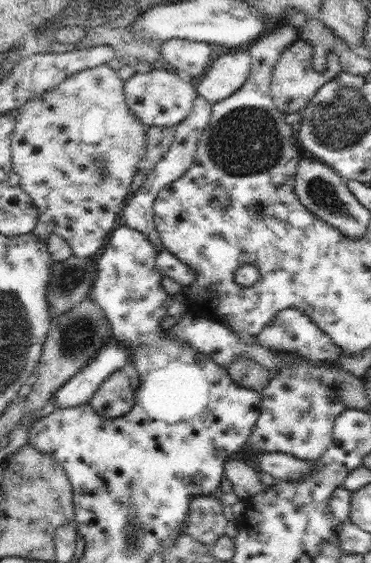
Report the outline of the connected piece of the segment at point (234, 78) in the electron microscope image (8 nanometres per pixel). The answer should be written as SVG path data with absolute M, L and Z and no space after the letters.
M231 52L212 59L196 91L212 105L239 90L250 75L250 54Z

